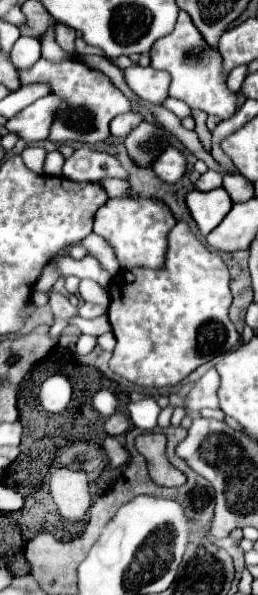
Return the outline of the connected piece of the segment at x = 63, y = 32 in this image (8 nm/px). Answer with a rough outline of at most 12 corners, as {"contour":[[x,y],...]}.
{"contour":[[56,25],[56,41],[70,55],[74,55],[76,31]]}

